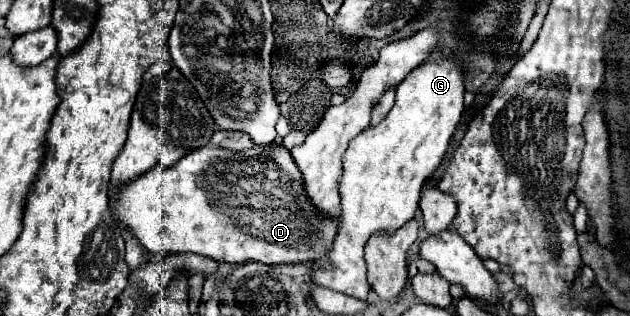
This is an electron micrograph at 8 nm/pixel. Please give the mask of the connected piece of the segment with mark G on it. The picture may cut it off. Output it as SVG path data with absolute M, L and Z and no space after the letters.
M438 58L414 68L396 88L396 102L386 120L358 134L344 154L344 176L340 180L342 212L338 236L330 252L332 270L316 270L312 280L334 292L360 300L368 298L364 246L378 230L394 232L412 220L424 182L440 166L448 142L460 124L464 106L466 68L454 58Z

